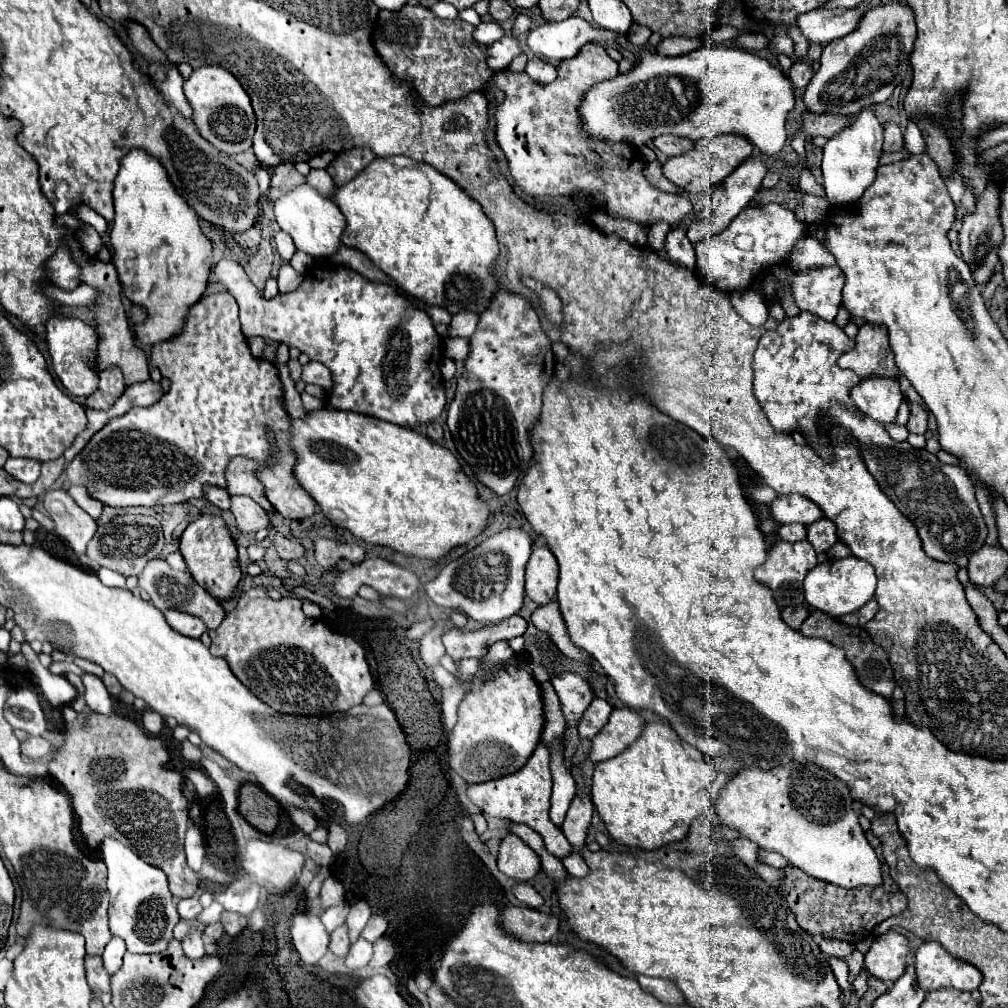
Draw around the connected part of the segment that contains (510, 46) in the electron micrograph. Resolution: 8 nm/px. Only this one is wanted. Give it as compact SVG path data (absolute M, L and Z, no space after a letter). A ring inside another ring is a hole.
M504 36L488 46L488 64L494 70L504 70L520 54L520 44L514 36Z

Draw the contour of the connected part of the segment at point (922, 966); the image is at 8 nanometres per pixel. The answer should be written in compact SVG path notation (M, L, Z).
M932 940L916 950L916 980L926 992L942 986L972 992L980 986L982 972L976 966L958 960Z

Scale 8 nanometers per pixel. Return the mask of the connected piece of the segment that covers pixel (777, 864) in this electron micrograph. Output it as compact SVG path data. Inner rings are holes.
M758 848L758 862L768 864L768 866L774 866L774 868L784 868L788 864L780 854L770 852L770 850L760 850L760 848Z

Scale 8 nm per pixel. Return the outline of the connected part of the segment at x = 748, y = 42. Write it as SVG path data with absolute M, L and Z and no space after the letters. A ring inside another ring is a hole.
M744 32L738 36L736 44L744 44L746 50L762 50L768 46L768 40L764 34L756 34L756 32Z

